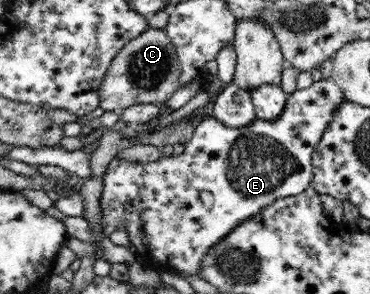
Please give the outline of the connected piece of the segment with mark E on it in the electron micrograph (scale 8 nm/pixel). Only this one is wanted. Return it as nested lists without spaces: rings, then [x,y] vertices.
[[[321,79],[317,83],[313,83],[308,89],[296,89],[293,93],[287,96],[285,107],[281,115],[273,121],[263,120],[256,117],[250,124],[237,128],[225,125],[221,120],[217,120],[215,116],[207,116],[199,121],[195,126],[192,138],[184,145],[184,151],[180,155],[171,154],[168,157],[161,157],[158,160],[143,163],[139,161],[127,160],[127,158],[119,158],[115,156],[110,164],[107,166],[103,176],[103,189],[100,197],[101,216],[103,216],[104,233],[111,235],[113,231],[117,231],[119,227],[125,227],[129,236],[129,243],[131,247],[135,247],[135,255],[137,255],[138,262],[150,267],[151,269],[161,272],[178,272],[183,271],[187,275],[195,275],[201,277],[201,259],[207,255],[207,251],[217,245],[227,233],[235,227],[239,227],[244,222],[251,220],[257,216],[259,211],[265,209],[267,205],[271,205],[273,201],[277,201],[281,197],[293,197],[303,193],[305,189],[309,188],[312,183],[313,166],[312,155],[323,135],[327,126],[332,122],[334,111],[342,104],[344,100],[341,89],[336,85],[335,81],[329,79]]]

